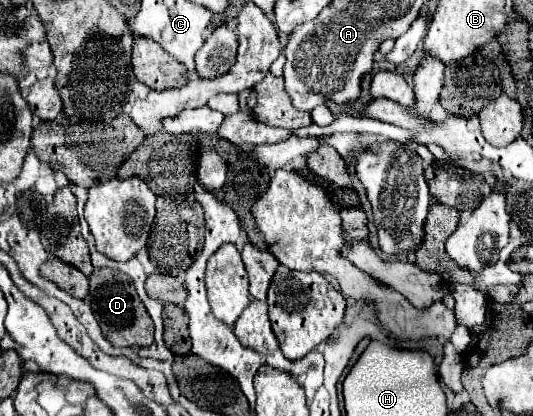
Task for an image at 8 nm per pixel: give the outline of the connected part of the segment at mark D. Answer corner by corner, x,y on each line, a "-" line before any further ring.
103,267
91,273
91,305
97,313
105,339
115,347
147,347
153,343
153,321
139,301
135,285
129,277
119,277
113,269

